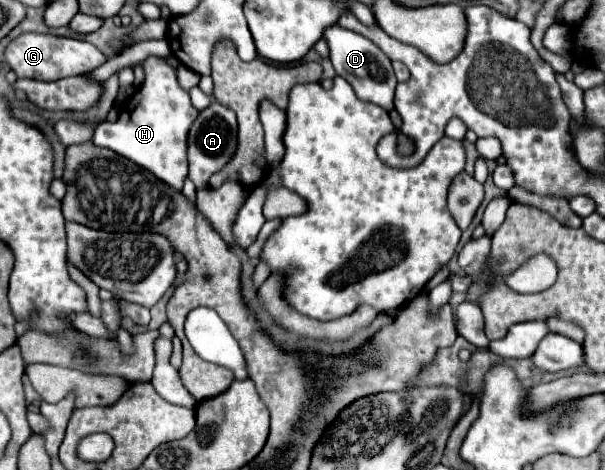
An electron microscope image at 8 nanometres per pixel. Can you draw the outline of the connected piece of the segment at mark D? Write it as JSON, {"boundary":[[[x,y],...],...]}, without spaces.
{"boundary":[[[341,25],[327,27],[323,31],[323,39],[329,45],[329,59],[337,71],[337,75],[351,83],[357,97],[363,101],[375,103],[375,105],[383,107],[385,111],[391,111],[393,109],[393,93],[397,87],[397,79],[395,79],[395,73],[391,67],[391,59],[373,41],[369,41],[361,33],[349,31]]]}

